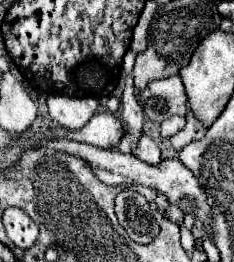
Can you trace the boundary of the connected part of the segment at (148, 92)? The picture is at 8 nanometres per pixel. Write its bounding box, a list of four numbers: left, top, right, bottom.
[139,76,187,122]

